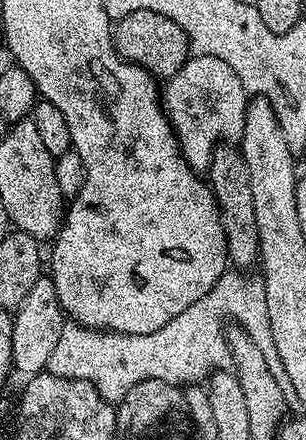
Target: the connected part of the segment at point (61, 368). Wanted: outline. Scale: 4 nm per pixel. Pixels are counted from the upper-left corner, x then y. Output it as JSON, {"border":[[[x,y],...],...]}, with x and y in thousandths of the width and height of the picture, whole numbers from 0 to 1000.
{"border":[[[739,616],[712,634],[712,643],[699,643],[699,652],[683,666],[657,666],[647,689],[621,689],[621,698],[608,698],[608,707],[595,707],[595,716],[569,716],[569,725],[556,725],[556,734],[542,734],[542,743],[516,743],[516,752],[490,752],[487,757],[464,759],[373,757],[363,752],[330,752],[324,748],[281,748],[271,739],[245,734],[212,736],[209,750],[203,752],[203,770],[190,770],[190,789],[176,789],[176,798],[157,818],[154,845],[180,848],[190,857],[235,857],[248,866],[291,866],[294,873],[314,880],[317,889],[324,889],[333,900],[369,916],[389,914],[399,895],[425,880],[438,880],[438,870],[464,870],[464,861],[529,861],[542,870],[592,880],[663,868],[670,861],[690,857],[709,839],[735,836],[735,832],[748,827],[742,820],[755,823],[765,811],[739,757],[732,766],[732,720],[761,720],[761,725],[775,730],[768,736],[804,750],[814,766],[827,770],[863,770],[879,764],[882,725],[876,723],[876,707],[869,702],[869,652],[863,650],[863,632],[850,625],[820,630],[824,625],[827,623],[810,616]]]}

